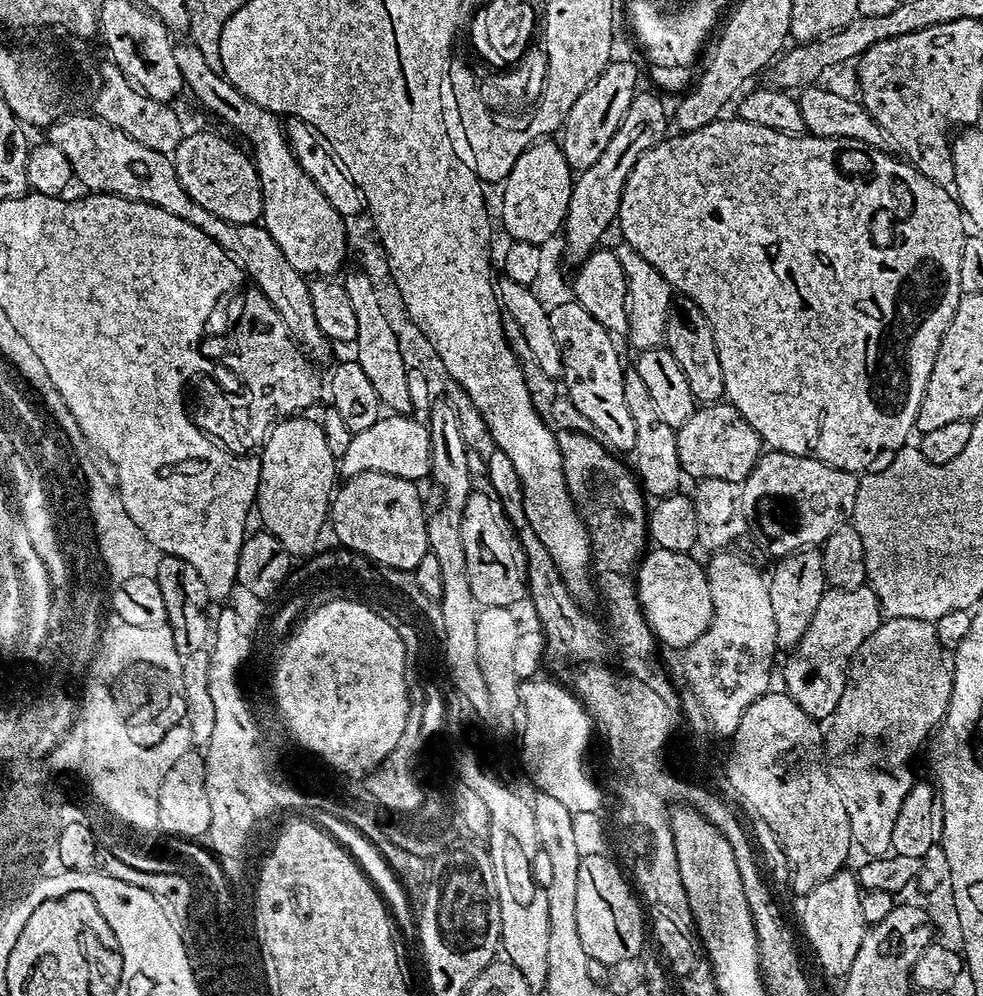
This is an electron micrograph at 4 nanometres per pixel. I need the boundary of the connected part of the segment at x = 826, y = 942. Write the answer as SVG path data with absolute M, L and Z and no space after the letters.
M841 870L826 882L814 886L803 897L804 909L800 916L804 920L816 920L804 936L816 955L816 960L832 976L843 978L847 976L850 966L854 966L854 957L858 955L858 946L862 946L862 938L866 925L862 920L862 889L855 871Z

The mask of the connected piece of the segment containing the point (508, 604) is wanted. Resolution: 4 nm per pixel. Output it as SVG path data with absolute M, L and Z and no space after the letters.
M472 491L462 518L462 547L466 549L466 574L477 605L512 608L528 593L527 557L511 520L494 494Z

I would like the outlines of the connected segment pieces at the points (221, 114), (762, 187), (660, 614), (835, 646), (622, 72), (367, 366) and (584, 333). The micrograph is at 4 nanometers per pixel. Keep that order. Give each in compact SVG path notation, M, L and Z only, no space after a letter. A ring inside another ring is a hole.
M177 43L174 58L185 89L189 93L192 91L193 98L213 112L226 127L233 128L250 149L252 162L256 165L256 179L260 181L262 190L262 223L270 238L278 242L278 250L286 254L286 262L290 262L290 266L306 278L335 277L345 267L344 259L350 256L348 237L344 235L344 217L334 210L334 206L330 206L326 194L314 186L314 178L302 170L288 144L281 117L264 108L260 102L250 102L250 98L238 91L225 76L214 74L210 66L206 66L206 58L202 58L202 50L198 50L196 44Z
M721 118L693 132L680 132L675 134L676 136L669 135L638 158L633 169L630 170L629 177L626 178L620 208L617 210L616 219L618 228L620 226L620 232L624 235L621 236L623 243L629 244L638 254L642 254L642 258L646 258L646 262L650 262L650 266L654 266L654 270L658 270L658 274L662 274L662 278L666 278L673 293L690 298L696 303L698 310L702 310L702 314L706 314L706 318L710 322L710 330L714 330L718 362L722 362L722 382L727 403L733 404L738 410L738 414L742 414L742 418L746 418L746 422L750 422L750 426L754 426L761 441L769 449L795 456L809 456L818 462L847 472L857 474L881 472L883 468L890 466L890 462L896 457L898 450L902 450L909 443L908 435L913 435L918 410L922 406L922 398L926 394L926 382L930 382L930 370L934 370L934 358L938 358L938 346L942 346L942 338L958 310L958 302L962 295L959 286L962 250L966 237L966 230L964 230L966 217L961 209L960 201L948 188L930 182L930 178L926 178L926 174L916 171L903 159L897 158L895 155L893 155L894 157L887 156L882 152L884 150L877 145L841 136L814 136L811 134L787 136L778 130L770 130L770 126L754 126L754 122L746 122L739 118L731 119Z
M653 547L641 559L638 569L640 607L648 625L656 633L661 645L687 649L712 621L710 586L705 565L695 560L695 555ZM652 552L652 553L651 553Z
M871 586L854 590L825 590L802 642L791 651L789 656L792 657L784 664L783 691L794 698L794 702L798 702L798 706L802 706L802 710L806 710L812 720L827 721L836 713L838 702L842 702L842 694L850 682L848 667L851 666L852 659L854 664L881 623L878 594Z
M613 59L598 74L598 78L586 90L582 90L582 98L570 106L570 114L564 120L562 129L562 147L566 162L573 170L583 170L594 165L602 152L610 143L618 130L627 108L638 91L636 79L640 72L628 60Z
M354 268L354 270L347 272L343 273L342 283L346 294L349 295L350 302L353 303L358 327L358 334L354 341L354 349L356 348L354 358L362 366L369 381L373 383L380 402L395 415L409 415L412 408L408 387L408 367L402 359L402 354L399 353L394 330L391 329L385 311L382 310L380 296L374 290L372 281L363 269Z
M575 299L563 303L560 306L554 306L548 309L548 317L550 318L550 330L554 330L554 338L558 342L560 347L560 353L562 354L562 366L564 367L564 375L562 377L563 387L566 389L566 395L572 404L578 409L579 413L583 415L593 426L594 433L609 449L615 450L617 453L625 452L625 454L631 453L634 446L634 418L630 415L630 410L626 406L626 390L624 389L624 373L626 371L626 365L620 361L620 352L616 349L613 333L606 330L606 326L602 326L602 322L598 322L598 318L594 318L594 314L589 314L586 310L582 310L582 306L576 303Z

